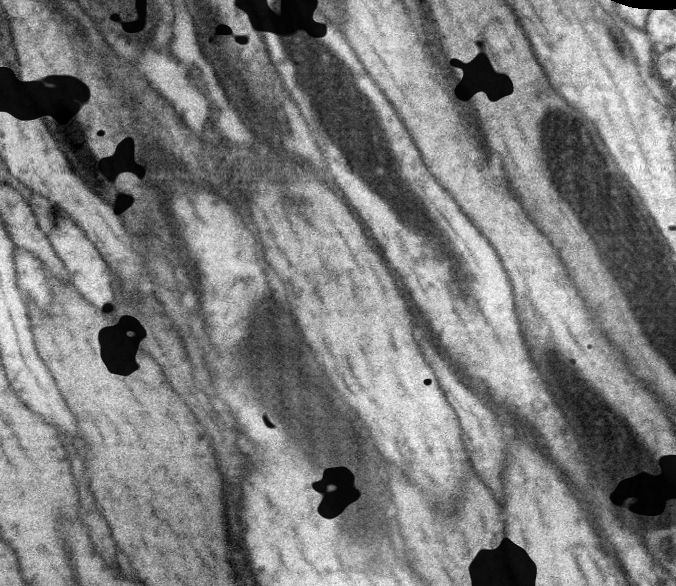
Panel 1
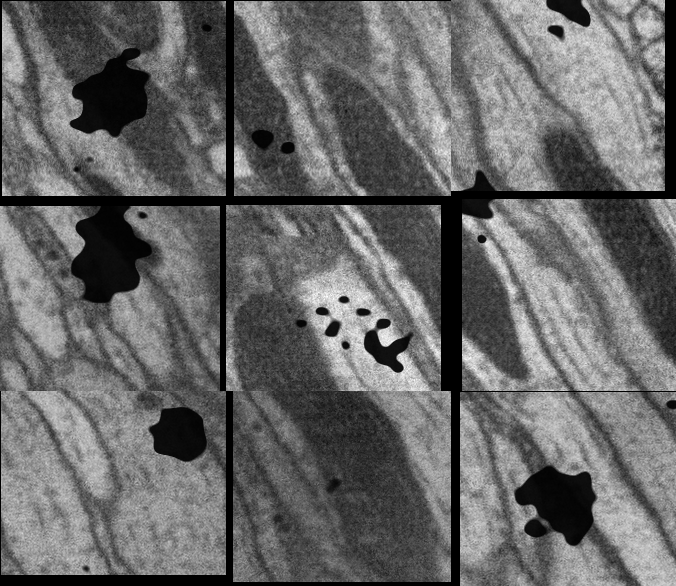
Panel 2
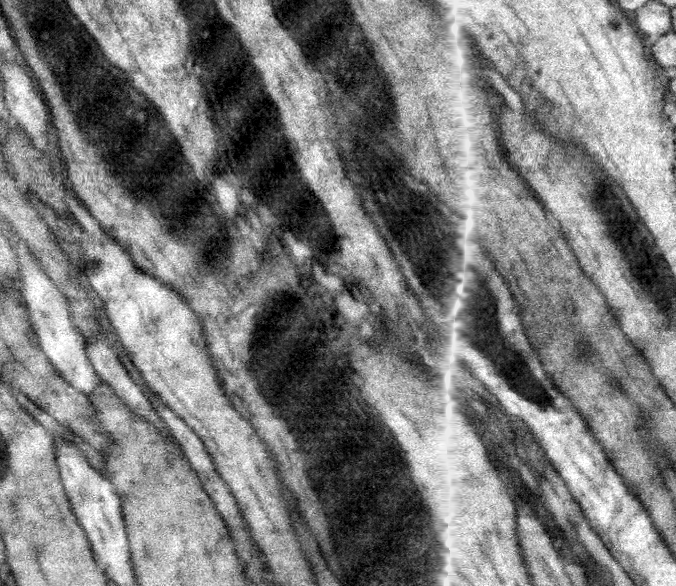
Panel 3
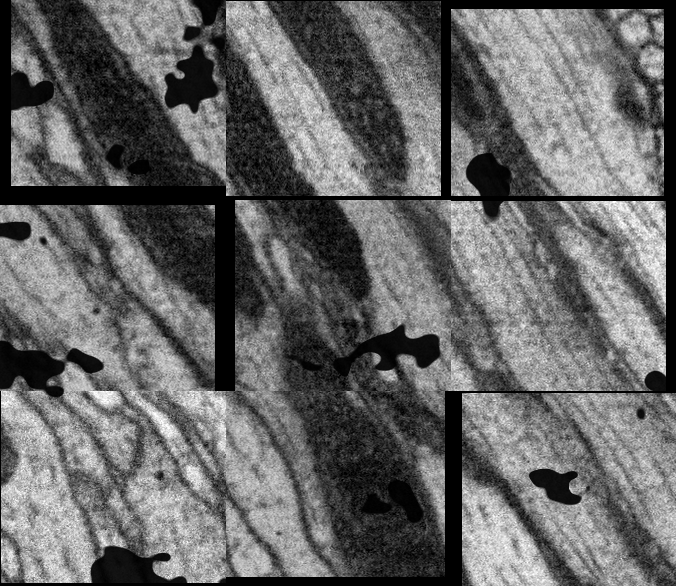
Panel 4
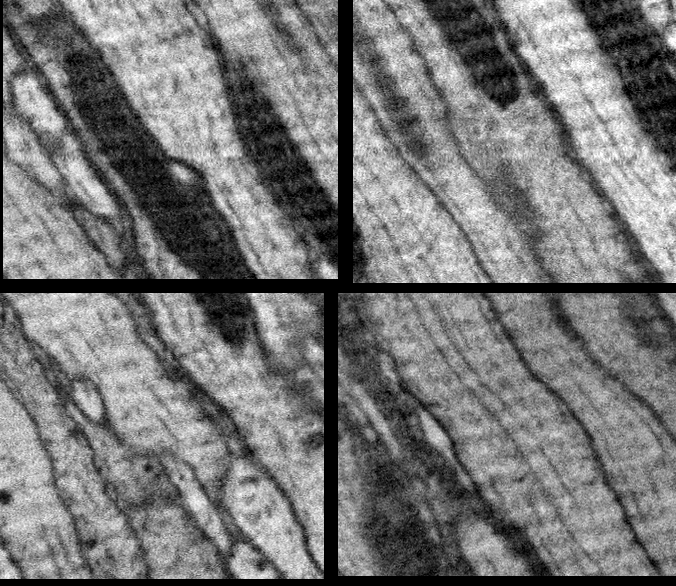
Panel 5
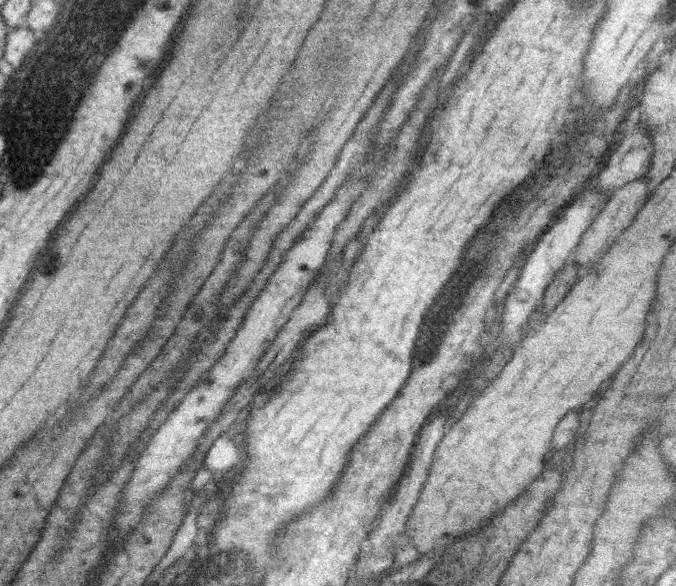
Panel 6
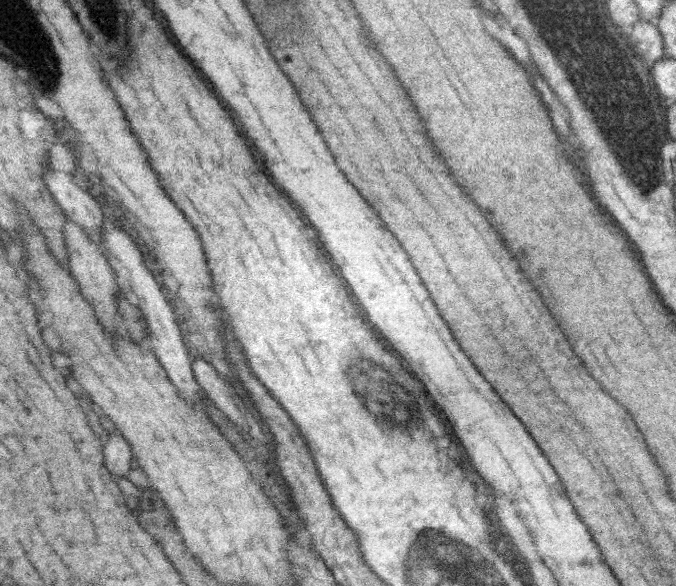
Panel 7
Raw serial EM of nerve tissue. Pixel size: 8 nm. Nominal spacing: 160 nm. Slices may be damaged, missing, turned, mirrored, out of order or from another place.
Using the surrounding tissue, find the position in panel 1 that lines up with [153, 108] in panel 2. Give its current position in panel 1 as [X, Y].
[151, 108]

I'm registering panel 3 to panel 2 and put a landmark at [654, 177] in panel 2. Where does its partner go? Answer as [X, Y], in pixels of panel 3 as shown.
[665, 174]

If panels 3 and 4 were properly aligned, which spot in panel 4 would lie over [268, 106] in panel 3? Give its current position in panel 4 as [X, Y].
[258, 99]

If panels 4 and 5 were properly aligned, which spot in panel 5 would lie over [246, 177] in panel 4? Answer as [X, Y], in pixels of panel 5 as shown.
[258, 163]

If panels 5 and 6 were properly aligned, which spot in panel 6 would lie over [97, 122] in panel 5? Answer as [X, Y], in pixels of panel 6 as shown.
[580, 136]

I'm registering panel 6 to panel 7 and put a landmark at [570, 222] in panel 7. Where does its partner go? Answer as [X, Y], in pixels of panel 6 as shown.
[105, 222]

